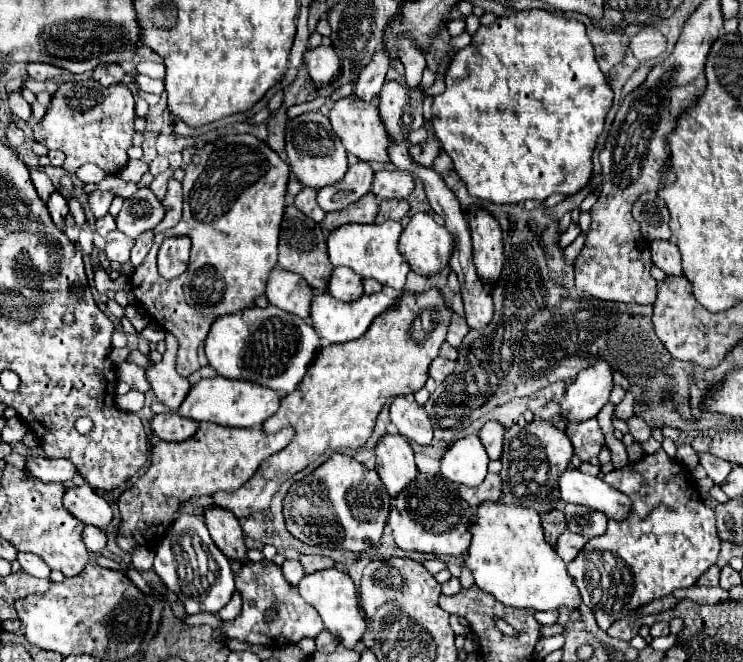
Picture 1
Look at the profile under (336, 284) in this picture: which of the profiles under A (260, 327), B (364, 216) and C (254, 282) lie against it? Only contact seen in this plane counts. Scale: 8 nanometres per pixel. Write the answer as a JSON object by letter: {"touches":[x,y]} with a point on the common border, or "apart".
{"A":"apart","B":"apart","C":"apart"}

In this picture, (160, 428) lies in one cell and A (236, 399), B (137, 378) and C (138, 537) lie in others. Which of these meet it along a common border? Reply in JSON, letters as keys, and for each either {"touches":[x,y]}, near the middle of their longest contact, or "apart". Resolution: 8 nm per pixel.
{"A":{"touches":[185,417]},"B":"apart","C":{"touches":[184,439]}}

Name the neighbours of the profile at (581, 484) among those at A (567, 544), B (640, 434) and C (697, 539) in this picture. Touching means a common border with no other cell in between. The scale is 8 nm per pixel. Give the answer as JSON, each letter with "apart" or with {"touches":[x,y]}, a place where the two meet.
{"A":"apart","B":"apart","C":{"touches":[625,495]}}

